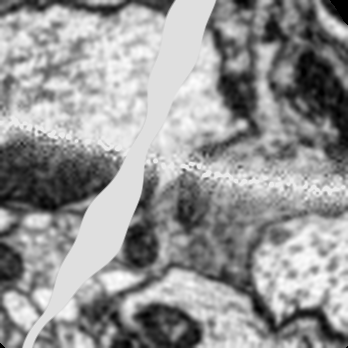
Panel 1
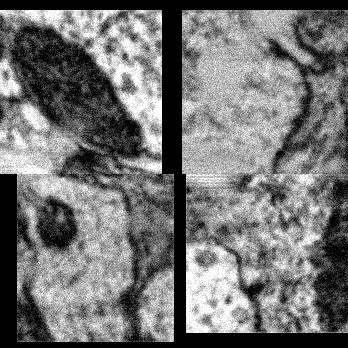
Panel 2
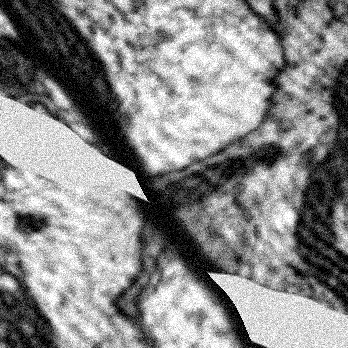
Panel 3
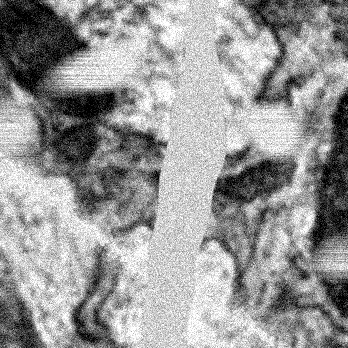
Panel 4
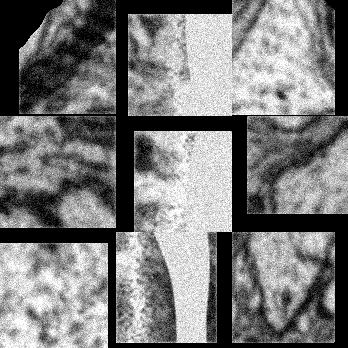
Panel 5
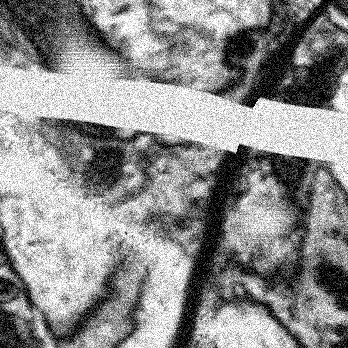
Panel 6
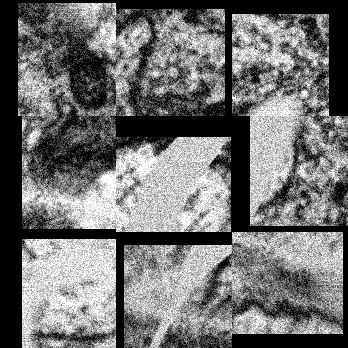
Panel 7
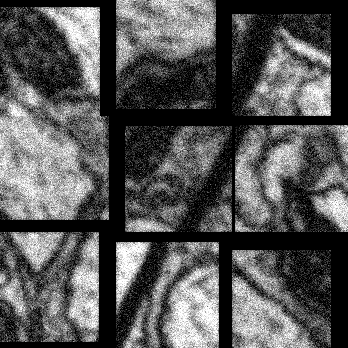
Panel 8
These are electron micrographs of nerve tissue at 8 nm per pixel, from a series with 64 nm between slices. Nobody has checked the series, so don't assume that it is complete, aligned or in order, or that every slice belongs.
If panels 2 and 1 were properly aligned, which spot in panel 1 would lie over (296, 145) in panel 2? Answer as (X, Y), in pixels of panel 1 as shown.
(217, 73)

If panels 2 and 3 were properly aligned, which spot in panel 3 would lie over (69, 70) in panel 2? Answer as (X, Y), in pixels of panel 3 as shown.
(67, 53)

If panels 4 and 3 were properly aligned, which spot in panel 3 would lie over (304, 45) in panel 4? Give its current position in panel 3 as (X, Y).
(294, 37)

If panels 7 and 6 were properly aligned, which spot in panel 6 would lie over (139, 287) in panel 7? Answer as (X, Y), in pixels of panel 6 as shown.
(68, 227)

